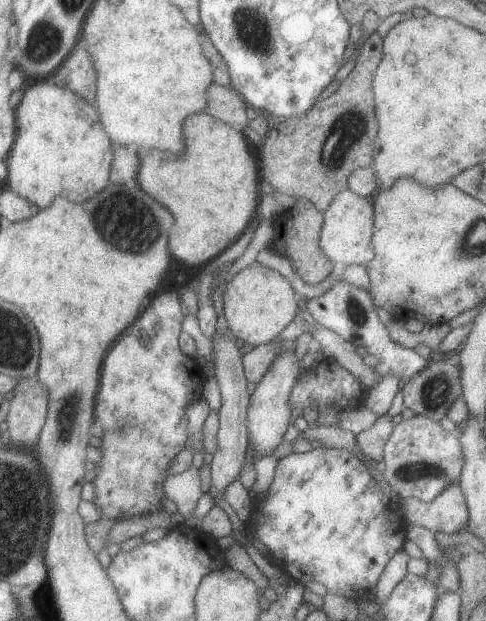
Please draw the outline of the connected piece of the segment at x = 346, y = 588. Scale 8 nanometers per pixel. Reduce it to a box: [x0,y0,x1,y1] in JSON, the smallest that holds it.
[253,447,405,601]

